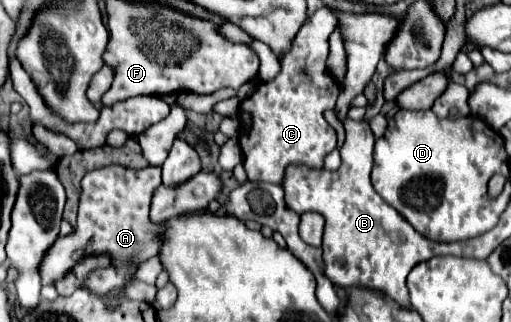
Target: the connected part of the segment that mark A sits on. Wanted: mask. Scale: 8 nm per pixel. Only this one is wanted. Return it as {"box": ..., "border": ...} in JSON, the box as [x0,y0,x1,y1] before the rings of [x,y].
{"box":[43,165,161,285],"border":[[[109,165],[89,171],[83,181],[79,201],[77,227],[67,237],[59,237],[43,259],[43,285],[53,285],[61,279],[85,253],[109,253],[113,261],[141,263],[157,255],[157,245],[151,235],[155,225],[149,223],[149,205],[155,189],[161,185],[161,167],[129,169],[123,165]]]}

